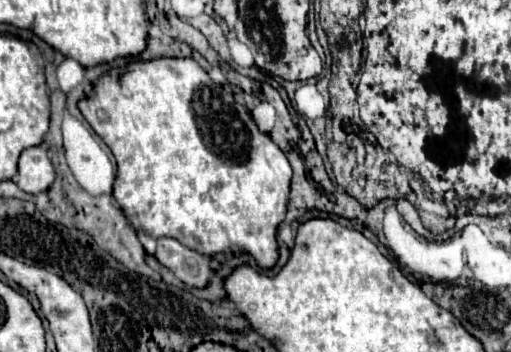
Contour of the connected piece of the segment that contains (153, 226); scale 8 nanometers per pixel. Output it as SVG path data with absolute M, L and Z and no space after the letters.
M160 58L160 60L150 60L150 62L134 62L134 64L128 64L126 68L114 68L110 74L100 76L100 78L96 80L96 84L94 84L92 96L90 96L90 98L84 98L84 100L80 102L80 110L82 110L84 118L90 122L90 126L94 128L94 132L108 144L108 148L112 150L112 154L114 154L114 158L116 158L116 162L118 162L118 172L116 172L116 182L114 182L114 198L118 200L118 204L120 204L124 216L126 216L136 228L142 228L142 230L144 230L148 236L152 236L152 238L162 238L162 236L174 238L174 240L178 240L180 244L188 246L190 250L196 250L196 252L202 254L202 256L216 256L216 254L222 254L222 252L226 252L226 250L232 250L232 252L248 252L248 254L256 260L256 264L258 264L260 268L264 268L264 270L274 268L274 264L278 262L278 240L276 240L276 230L278 230L278 224L280 224L280 222L284 220L284 216L286 216L286 206L288 206L288 200L290 200L292 166L290 166L288 158L284 156L284 152L272 142L272 138L270 138L268 134L262 134L262 132L258 130L254 118L250 116L250 112L248 112L246 106L244 106L244 100L240 98L240 102L238 102L238 98L236 98L236 94L232 92L232 88L230 88L230 92L226 92L222 86L214 84L214 82L210 80L210 76L208 76L208 74L198 66L198 62L194 62L192 58Z

